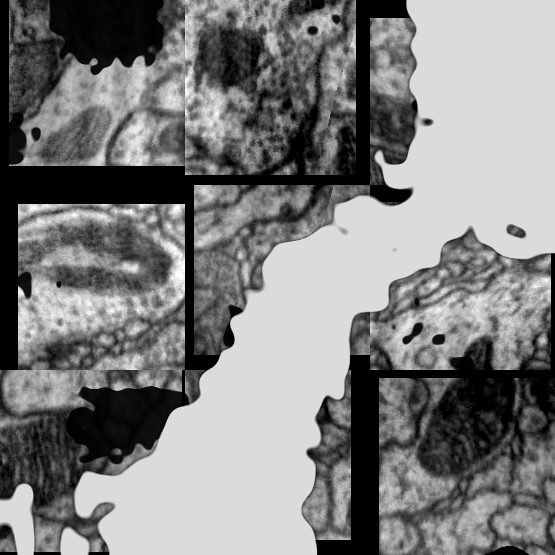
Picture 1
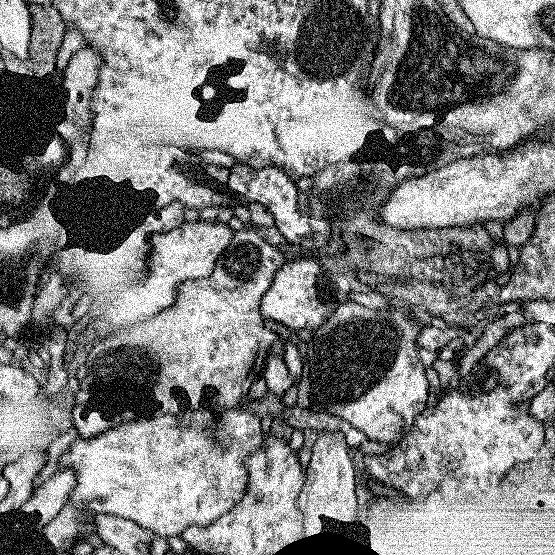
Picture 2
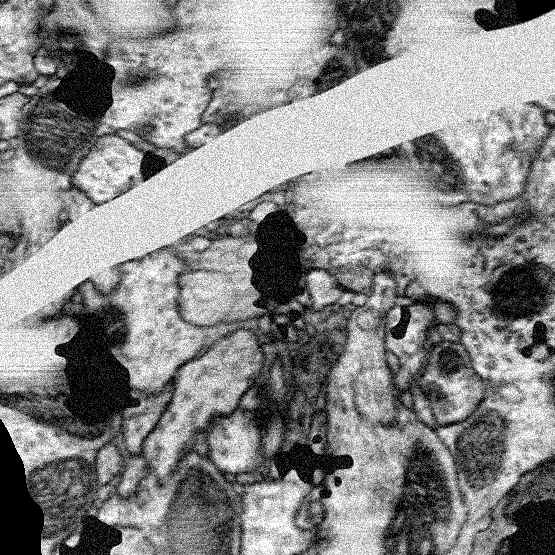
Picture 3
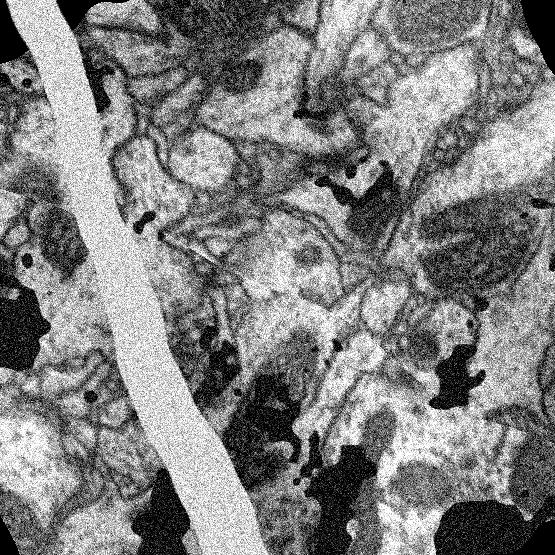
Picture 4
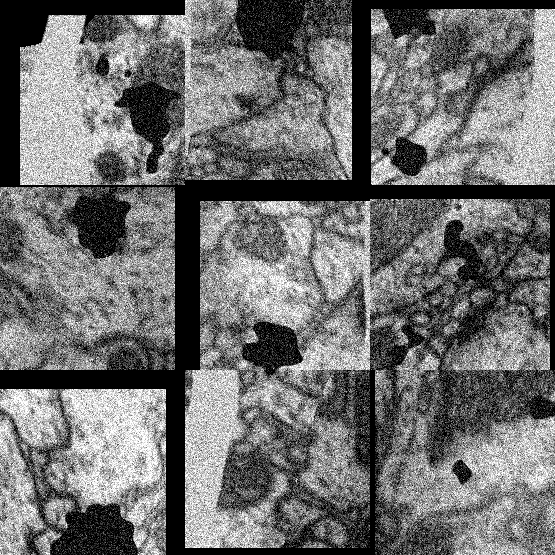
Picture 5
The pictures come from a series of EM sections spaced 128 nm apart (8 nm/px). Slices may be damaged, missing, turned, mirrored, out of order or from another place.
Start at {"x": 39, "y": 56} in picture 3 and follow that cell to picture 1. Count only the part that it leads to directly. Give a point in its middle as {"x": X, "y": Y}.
{"x": 533, "y": 419}

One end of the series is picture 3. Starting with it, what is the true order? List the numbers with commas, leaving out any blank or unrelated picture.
3, 1, 4, 5, 2

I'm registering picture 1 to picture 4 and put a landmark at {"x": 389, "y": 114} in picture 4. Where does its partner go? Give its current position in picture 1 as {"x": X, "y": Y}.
{"x": 120, "y": 379}

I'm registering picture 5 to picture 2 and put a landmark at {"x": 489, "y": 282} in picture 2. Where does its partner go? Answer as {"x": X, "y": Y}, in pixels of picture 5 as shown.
{"x": 525, "y": 263}

